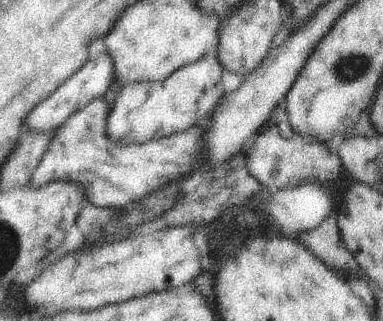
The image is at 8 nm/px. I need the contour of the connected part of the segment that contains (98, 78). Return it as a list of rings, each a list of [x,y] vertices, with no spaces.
[[[97,41],[91,47],[87,63],[67,83],[63,83],[45,103],[41,103],[39,107],[33,109],[31,117],[27,117],[27,121],[25,121],[25,127],[33,129],[36,133],[55,130],[63,126],[73,113],[82,109],[90,100],[104,98],[113,89],[112,84],[116,81],[114,69],[112,68],[113,61],[103,43]]]

